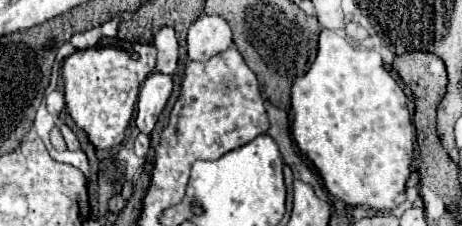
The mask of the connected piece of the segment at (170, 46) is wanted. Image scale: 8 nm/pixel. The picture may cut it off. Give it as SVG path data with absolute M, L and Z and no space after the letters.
M161 28L155 38L157 48L157 72L161 74L173 74L177 68L177 38L173 28Z

